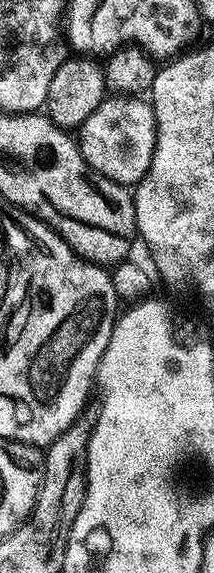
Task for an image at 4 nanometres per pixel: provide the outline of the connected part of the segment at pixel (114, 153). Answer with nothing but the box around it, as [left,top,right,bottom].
[79,98,153,186]

